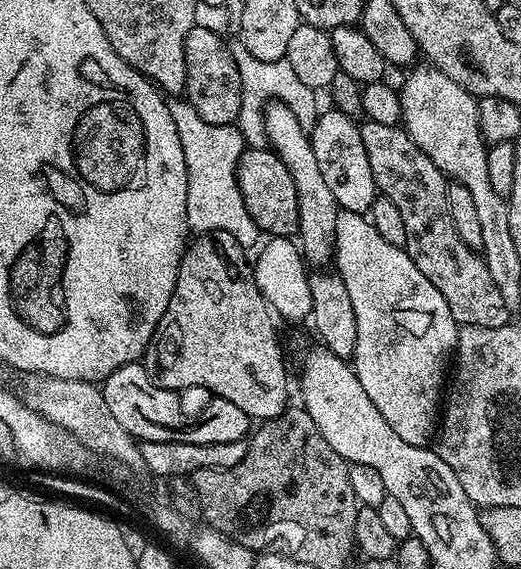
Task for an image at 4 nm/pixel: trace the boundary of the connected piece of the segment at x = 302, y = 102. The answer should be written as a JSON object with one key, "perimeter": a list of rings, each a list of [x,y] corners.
{"perimeter":[[[243,56],[238,59],[238,64],[242,80],[242,102],[236,125],[248,147],[264,147],[268,143],[267,134],[264,132],[264,114],[270,101],[285,103],[302,126],[309,128],[314,125],[319,115],[316,89],[297,78],[288,60],[266,63],[250,56]]]}

